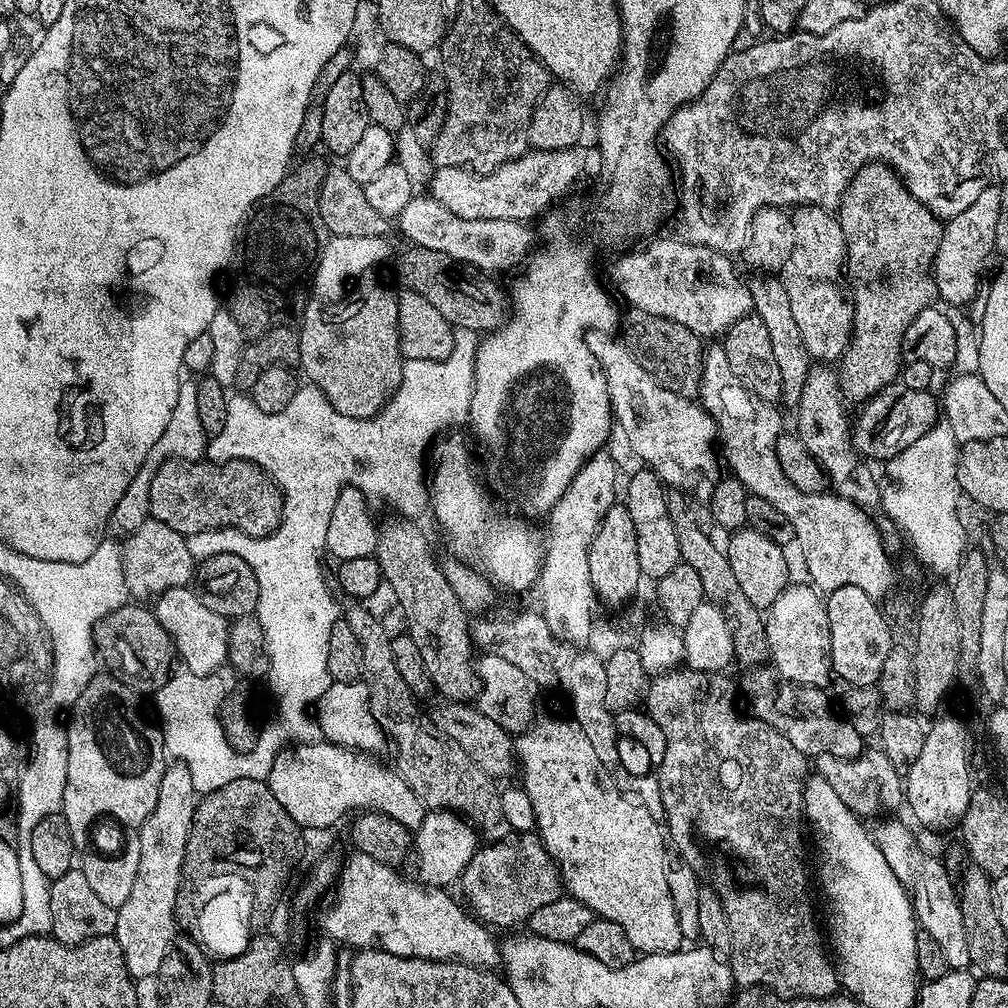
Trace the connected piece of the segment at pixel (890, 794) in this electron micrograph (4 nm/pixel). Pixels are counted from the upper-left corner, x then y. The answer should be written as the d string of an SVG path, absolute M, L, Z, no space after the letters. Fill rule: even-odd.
M869 747L853 760L843 760L834 754L823 752L815 757L814 768L818 775L830 782L830 786L834 786L838 798L842 798L842 802L846 802L846 806L850 806L850 810L861 818L876 816L879 812L895 813L892 811L899 804L901 807L905 803L901 769L896 768L879 747Z

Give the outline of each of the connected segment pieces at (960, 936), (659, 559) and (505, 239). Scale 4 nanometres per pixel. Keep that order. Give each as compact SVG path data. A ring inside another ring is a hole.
M936 858L936 860L928 860L924 865L922 864L919 865L914 876L916 885L911 885L910 888L912 912L916 915L917 925L938 941L938 947L942 949L949 969L967 969L971 965L972 959L966 943L966 925L962 922L957 885L948 869L944 867L943 859Z
M641 467L641 472L636 472L628 480L628 497L626 503L630 510L630 518L634 522L634 531L638 534L638 566L649 581L661 580L674 566L681 563L680 551L678 550L678 534L674 534L674 522L670 522L670 510L668 509L668 492L666 485L651 468Z
M415 195L398 218L403 234L415 247L438 250L457 263L492 272L521 267L529 259L535 245L534 234L527 223L514 219L460 218L431 195L423 195Z

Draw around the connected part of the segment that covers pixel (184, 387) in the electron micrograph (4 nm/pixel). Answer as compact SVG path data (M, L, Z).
M181 383L178 402L174 406L174 414L170 414L170 422L166 426L162 438L158 438L158 442L154 442L154 450L150 450L150 454L146 454L146 462L142 462L138 474L134 474L134 482L130 482L126 494L122 494L122 498L118 498L118 506L112 515L111 527L113 529L117 528L118 531L124 532L123 534L130 534L138 525L149 519L148 491L150 490L150 482L154 478L154 474L158 474L158 470L167 460L193 461L201 459L205 455L210 440L205 435L201 419L198 418L195 394L195 383Z

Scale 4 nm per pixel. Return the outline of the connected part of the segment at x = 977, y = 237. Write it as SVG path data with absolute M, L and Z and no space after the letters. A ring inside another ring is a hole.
M993 186L982 190L982 194L978 194L978 198L974 198L974 202L970 202L970 206L966 206L966 210L962 210L962 214L953 216L951 220L947 221L943 225L944 233L940 239L940 245L938 246L938 254L936 255L936 261L932 264L932 277L936 280L936 295L942 301L945 300L945 305L948 306L968 306L968 303L976 296L976 291L980 288L980 271L984 268L984 263L988 260L988 255L993 255L996 247L996 231L998 230L998 214L1000 213L1000 190L999 187Z

